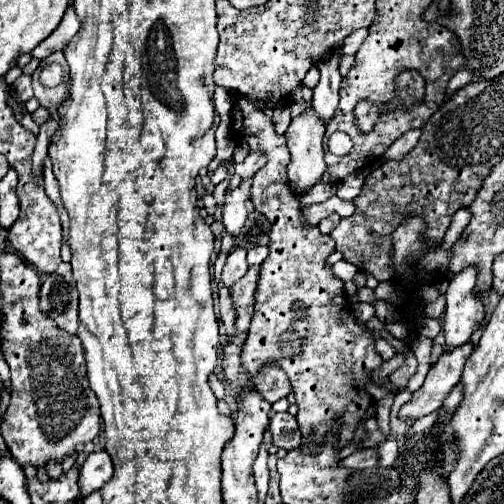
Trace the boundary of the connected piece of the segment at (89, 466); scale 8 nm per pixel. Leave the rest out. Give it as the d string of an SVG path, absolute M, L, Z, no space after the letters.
M94 451L88 455L88 459L80 467L80 491L82 495L88 495L96 489L102 489L102 485L112 477L112 459L108 451Z

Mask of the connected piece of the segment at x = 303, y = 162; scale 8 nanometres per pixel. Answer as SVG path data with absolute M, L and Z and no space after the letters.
M310 109L300 117L294 117L286 139L288 151L292 155L288 163L288 181L298 197L304 197L316 183L322 181L326 163L322 151L322 137L326 127L316 119Z

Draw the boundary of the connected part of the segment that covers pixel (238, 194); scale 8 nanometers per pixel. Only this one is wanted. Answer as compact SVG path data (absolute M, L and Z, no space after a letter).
M242 181L240 187L234 189L224 201L226 201L226 207L222 213L222 221L224 221L226 231L232 237L236 237L236 235L240 235L240 231L248 219L248 213L254 211L254 205L250 199L250 181Z

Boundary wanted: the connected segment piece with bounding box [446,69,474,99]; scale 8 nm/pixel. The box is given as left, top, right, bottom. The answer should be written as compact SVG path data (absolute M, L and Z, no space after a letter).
M462 69L462 71L458 71L452 79L450 79L450 85L448 85L448 95L446 95L446 99L450 99L450 95L456 91L456 89L460 89L460 87L464 87L466 83L470 83L474 79L474 73L470 71L470 69Z

